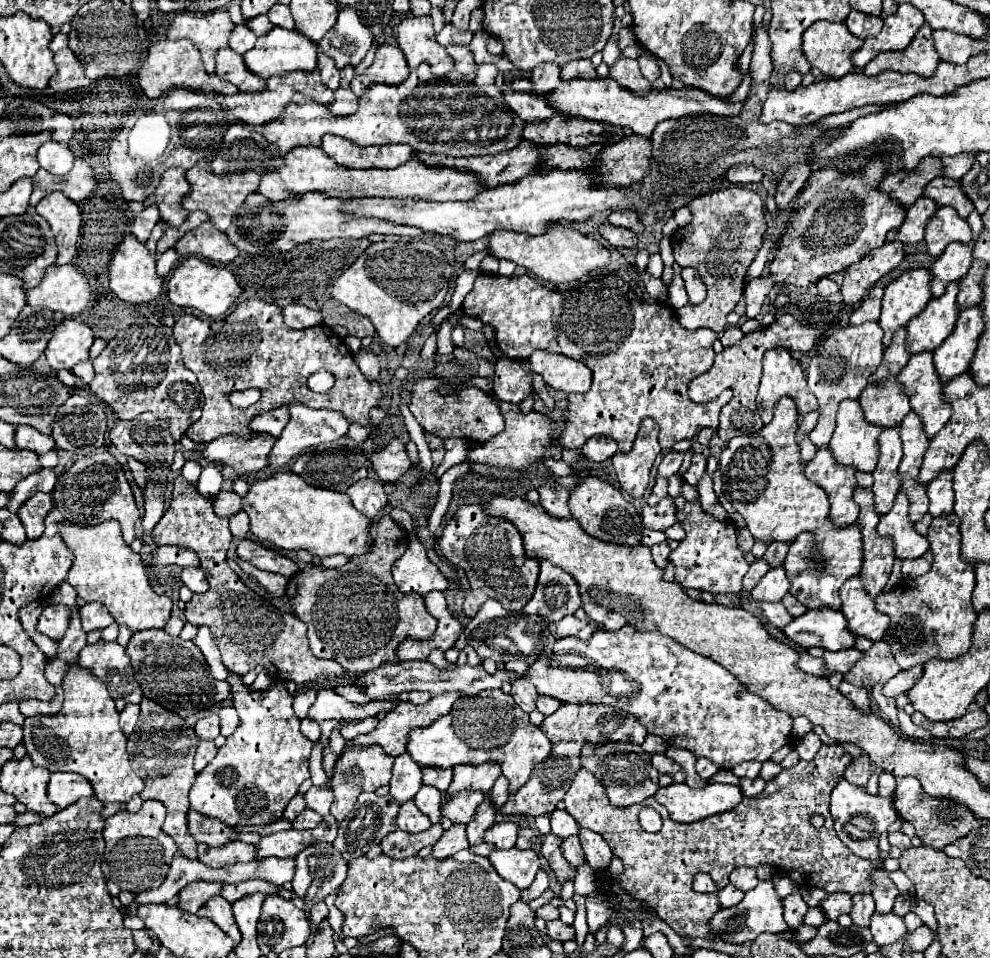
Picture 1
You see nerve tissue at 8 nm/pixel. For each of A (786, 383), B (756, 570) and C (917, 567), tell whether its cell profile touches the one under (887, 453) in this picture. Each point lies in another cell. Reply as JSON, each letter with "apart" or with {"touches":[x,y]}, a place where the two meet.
{"A":"apart","B":"apart","C":"apart"}

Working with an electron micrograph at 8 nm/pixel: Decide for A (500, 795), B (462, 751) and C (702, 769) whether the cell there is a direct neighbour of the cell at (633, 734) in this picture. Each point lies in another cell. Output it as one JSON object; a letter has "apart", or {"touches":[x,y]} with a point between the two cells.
{"A":{"touches":[505,801]},"B":{"touches":[538,762]},"C":"apart"}

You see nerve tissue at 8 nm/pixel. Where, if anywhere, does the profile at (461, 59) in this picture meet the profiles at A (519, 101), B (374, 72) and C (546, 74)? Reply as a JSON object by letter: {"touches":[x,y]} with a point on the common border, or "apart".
{"A":"apart","B":"apart","C":"apart"}

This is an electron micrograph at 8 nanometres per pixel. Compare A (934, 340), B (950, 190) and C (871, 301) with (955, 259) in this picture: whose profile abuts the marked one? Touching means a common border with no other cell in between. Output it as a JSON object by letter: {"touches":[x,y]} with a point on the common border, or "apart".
{"A":{"touches":[945,289]},"B":"apart","C":"apart"}

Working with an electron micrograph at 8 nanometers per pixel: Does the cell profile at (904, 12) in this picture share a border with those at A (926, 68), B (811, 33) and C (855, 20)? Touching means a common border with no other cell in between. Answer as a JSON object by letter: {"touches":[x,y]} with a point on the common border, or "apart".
{"A":{"touches":[896,51]},"B":{"touches":[853,52]},"C":{"touches":[877,33]}}

